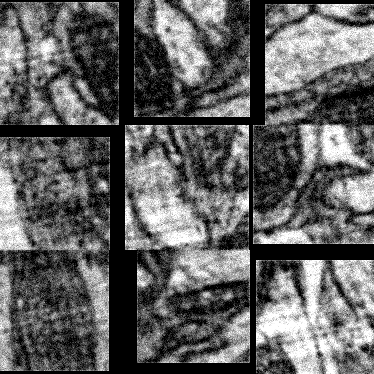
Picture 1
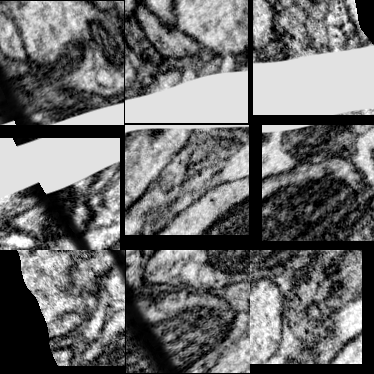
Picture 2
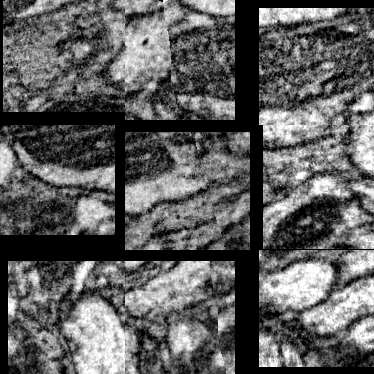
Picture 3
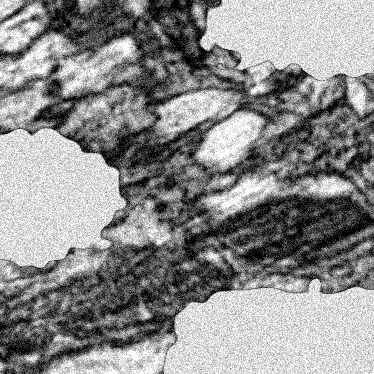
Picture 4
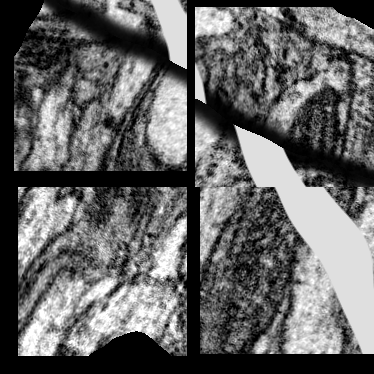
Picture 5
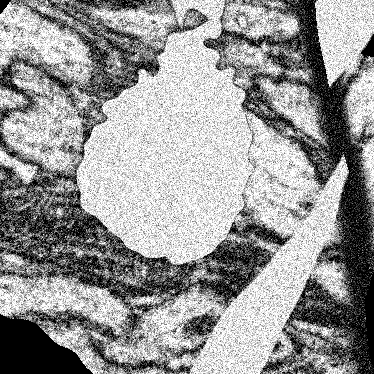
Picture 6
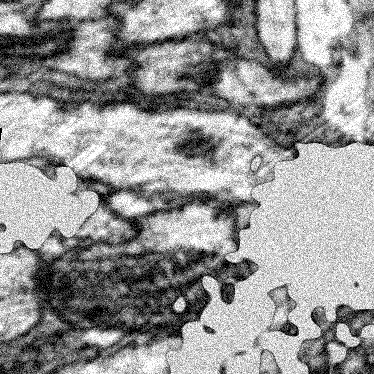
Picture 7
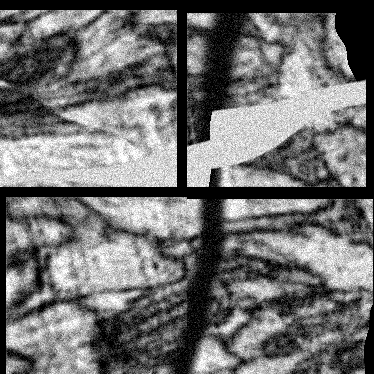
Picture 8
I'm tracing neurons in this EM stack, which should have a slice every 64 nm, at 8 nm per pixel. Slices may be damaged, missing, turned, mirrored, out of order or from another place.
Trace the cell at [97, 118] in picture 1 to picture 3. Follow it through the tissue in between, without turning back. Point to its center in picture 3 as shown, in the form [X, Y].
[188, 282]

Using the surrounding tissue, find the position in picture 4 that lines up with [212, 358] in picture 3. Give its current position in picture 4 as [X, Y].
[126, 57]

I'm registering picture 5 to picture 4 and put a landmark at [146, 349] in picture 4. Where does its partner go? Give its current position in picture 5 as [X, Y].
[302, 291]

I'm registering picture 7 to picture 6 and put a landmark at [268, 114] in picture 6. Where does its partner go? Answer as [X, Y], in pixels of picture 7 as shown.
[197, 106]

